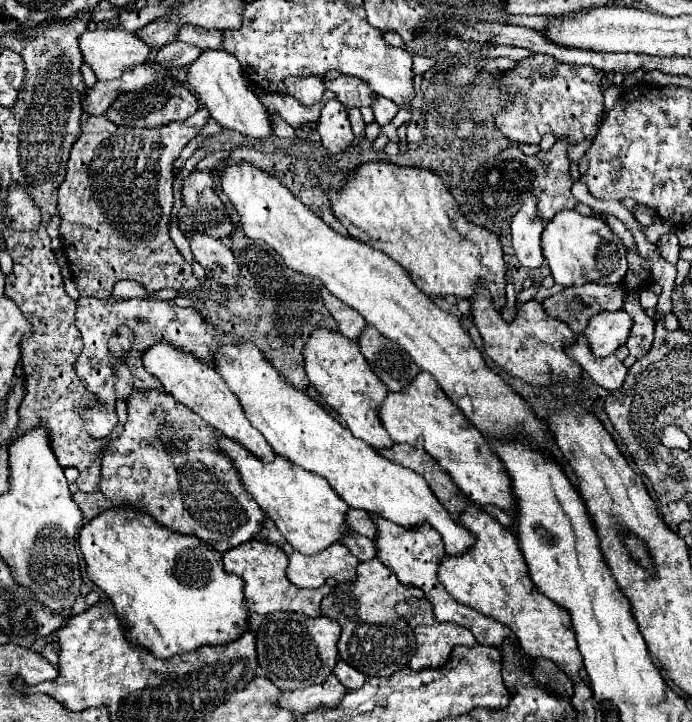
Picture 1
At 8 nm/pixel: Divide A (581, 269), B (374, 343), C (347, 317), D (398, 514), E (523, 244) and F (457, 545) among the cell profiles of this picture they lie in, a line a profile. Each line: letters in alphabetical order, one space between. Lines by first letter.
A
B
C
D F
E

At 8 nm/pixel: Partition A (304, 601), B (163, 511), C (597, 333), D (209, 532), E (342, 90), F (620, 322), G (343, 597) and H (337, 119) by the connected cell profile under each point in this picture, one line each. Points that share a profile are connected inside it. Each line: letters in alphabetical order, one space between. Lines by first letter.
A
B D
C F
E
G
H

